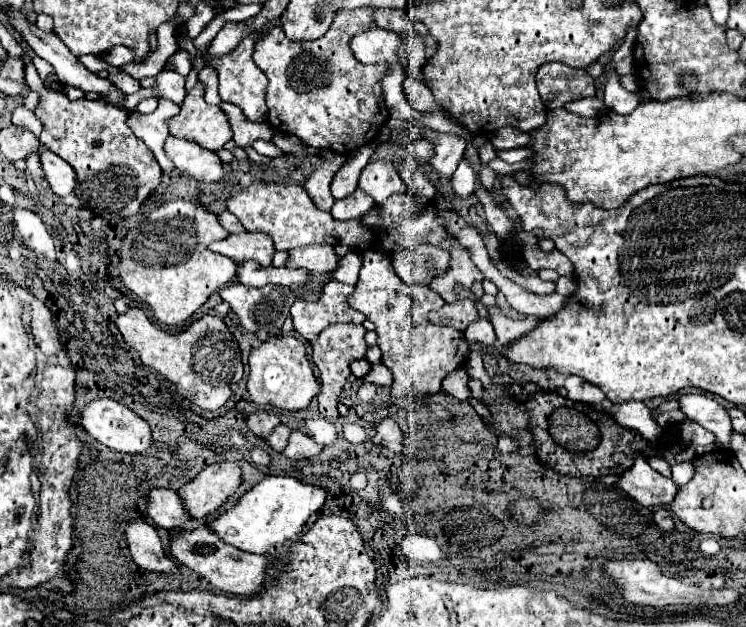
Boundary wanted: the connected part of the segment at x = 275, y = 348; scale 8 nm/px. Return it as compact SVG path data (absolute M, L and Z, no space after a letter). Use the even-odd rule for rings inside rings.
M292 335L268 337L250 351L248 365L250 365L250 375L246 387L250 399L258 405L276 405L280 409L296 411L296 409L306 409L310 401L320 393L320 383L314 377L312 363L306 355L306 347L298 337Z

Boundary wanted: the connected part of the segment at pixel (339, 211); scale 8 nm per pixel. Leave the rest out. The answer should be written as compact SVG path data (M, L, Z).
M358 189L354 195L336 201L330 213L338 221L350 221L350 219L358 219L360 215L366 215L374 205L376 205L374 199L370 199L362 189Z

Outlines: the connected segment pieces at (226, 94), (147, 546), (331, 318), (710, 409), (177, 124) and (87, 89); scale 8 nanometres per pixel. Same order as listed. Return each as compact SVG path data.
M274 19L272 23L268 21L262 31L248 35L248 37L238 45L236 51L224 55L224 59L212 59L212 61L210 61L210 65L218 71L218 77L220 77L220 87L218 87L218 91L220 91L222 101L236 103L236 105L244 111L246 119L248 119L248 121L254 121L254 123L266 121L266 117L268 117L268 107L266 107L266 87L268 87L268 79L266 79L264 71L260 71L260 69L256 67L256 63L252 61L252 49L254 49L256 37L262 35L264 31L268 31L272 25L278 25L278 23L280 23L278 19Z
M144 519L130 521L126 529L128 547L132 559L146 571L160 571L160 573L180 573L180 565L166 555L158 529Z
M330 281L322 287L322 293L316 301L306 301L298 297L290 311L294 319L294 329L312 343L318 337L318 333L328 325L362 323L366 317L348 307L346 301L352 291L354 291L352 285Z
M686 393L686 395L678 395L678 403L680 403L680 411L700 423L702 427L706 427L708 431L712 431L716 435L716 443L728 447L728 439L730 439L730 417L726 413L726 409L722 405L718 405L714 399L702 395L702 393Z
M198 81L186 95L180 113L170 121L170 133L184 139L194 139L206 149L222 149L232 139L232 127L222 107L204 101L204 83Z
M8 9L8 19L10 19L12 27L14 27L18 33L22 33L22 37L24 37L26 43L28 43L28 47L30 47L36 55L40 55L42 59L46 59L46 61L54 67L56 77L60 79L60 83L70 85L70 87L76 87L76 89L80 89L80 91L84 91L84 93L96 93L96 95L100 95L100 99L102 99L104 103L112 103L114 107L120 107L120 99L124 99L126 93L122 93L110 79L102 79L102 77L98 77L96 73L88 71L88 69L78 61L78 57L74 57L72 51L70 51L54 33L42 33L42 31L38 31L36 25L30 25L30 23L26 21L26 17L24 17L20 11Z

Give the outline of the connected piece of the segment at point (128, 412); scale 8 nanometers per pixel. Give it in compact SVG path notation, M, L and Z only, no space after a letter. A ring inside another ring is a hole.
M96 399L88 403L82 409L82 425L96 441L104 443L110 449L122 451L122 453L146 453L148 447L152 447L150 425L140 415L136 415L130 407L114 399Z

